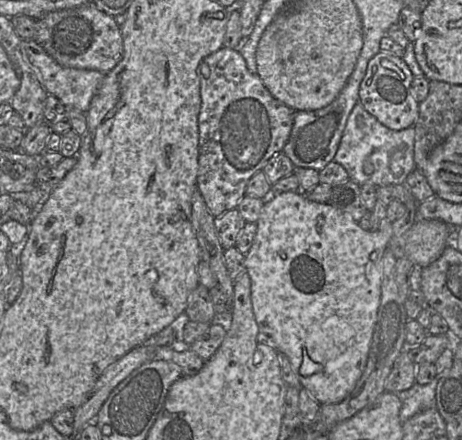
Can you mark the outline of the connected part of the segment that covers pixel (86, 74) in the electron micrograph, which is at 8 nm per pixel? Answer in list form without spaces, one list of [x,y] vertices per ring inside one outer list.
[[[23,40],[23,51],[38,73],[38,78],[48,94],[57,97],[66,106],[67,110],[76,109],[86,113],[106,74],[97,70],[63,67],[35,40]]]

